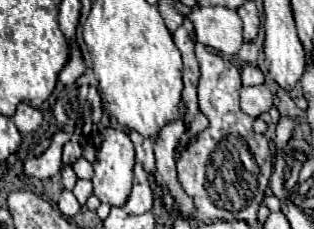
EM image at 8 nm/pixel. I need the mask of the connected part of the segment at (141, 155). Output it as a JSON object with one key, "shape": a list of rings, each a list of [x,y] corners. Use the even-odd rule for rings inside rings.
{"shape":[[[129,130],[129,138],[135,146],[135,158],[137,162],[143,164],[143,168],[153,174],[155,172],[155,156],[153,156],[153,144],[149,138],[143,138],[139,132],[135,130]]]}

